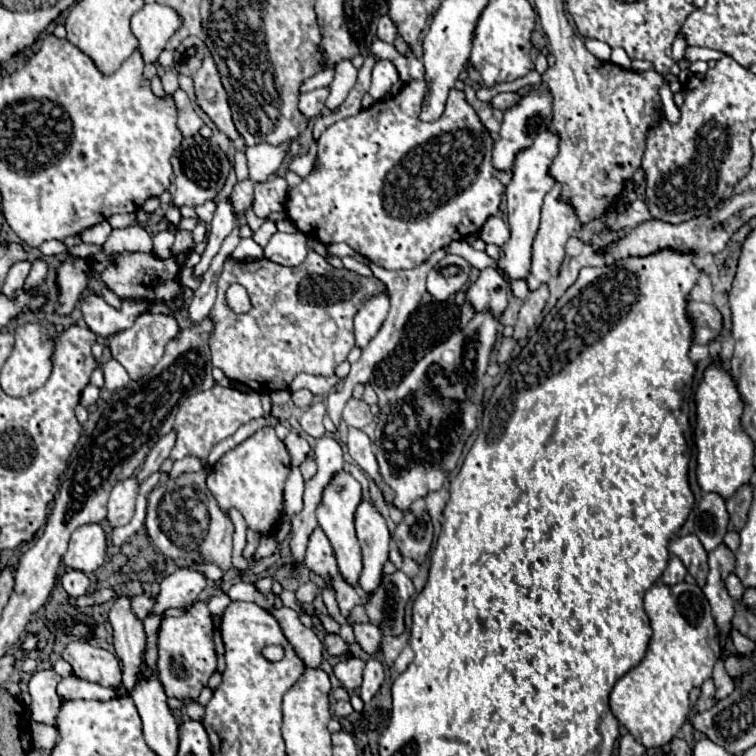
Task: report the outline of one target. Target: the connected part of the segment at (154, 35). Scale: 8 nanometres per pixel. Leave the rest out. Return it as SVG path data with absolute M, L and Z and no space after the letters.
M151 3L137 11L131 19L131 33L139 41L139 51L145 63L155 63L165 49L169 37L179 29L181 17L165 5Z

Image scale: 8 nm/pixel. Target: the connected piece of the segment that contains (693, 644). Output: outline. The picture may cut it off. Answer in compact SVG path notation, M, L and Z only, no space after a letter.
M655 583L645 593L645 611L649 615L651 629L653 629L649 649L643 661L615 683L609 705L617 721L635 737L635 741L651 749L651 747L667 745L677 735L677 731L681 729L681 725L685 723L689 715L689 707L691 707L689 691L693 687L701 687L703 681L711 677L713 665L719 659L721 645L719 645L719 633L711 615L711 607L699 585L677 583L675 587L669 587L665 583Z

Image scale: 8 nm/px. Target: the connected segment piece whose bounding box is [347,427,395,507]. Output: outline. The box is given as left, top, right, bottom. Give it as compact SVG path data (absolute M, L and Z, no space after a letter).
M349 427L349 435L347 435L347 449L349 449L349 455L353 457L353 461L369 475L369 479L381 489L383 497L385 497L385 503L389 507L393 507L391 499L395 495L391 495L391 489L387 487L387 483L383 483L383 477L379 475L379 467L377 467L377 459L375 459L375 453L373 453L373 445L369 441L369 437L359 431L359 429L353 429Z

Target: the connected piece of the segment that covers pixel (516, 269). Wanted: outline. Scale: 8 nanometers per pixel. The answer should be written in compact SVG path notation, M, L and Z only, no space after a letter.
M543 131L533 139L533 145L527 149L521 149L515 155L513 163L513 177L507 185L507 223L511 227L511 239L501 247L505 251L505 257L499 259L499 265L507 271L511 279L525 279L531 267L531 243L539 229L539 211L543 205L543 197L551 191L555 181L549 177L551 161L555 159L559 151L559 137L551 131Z

